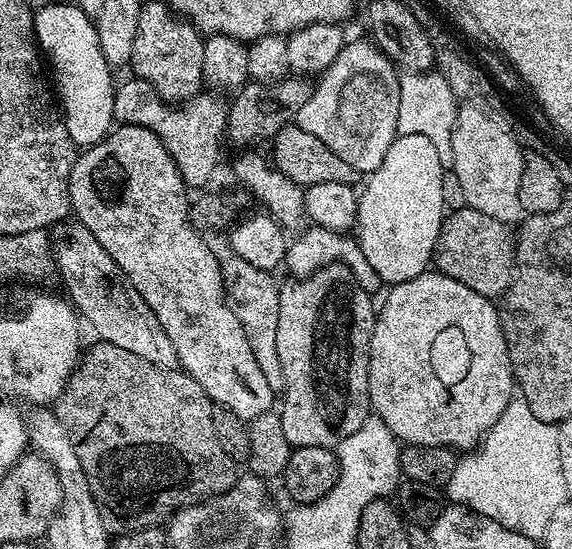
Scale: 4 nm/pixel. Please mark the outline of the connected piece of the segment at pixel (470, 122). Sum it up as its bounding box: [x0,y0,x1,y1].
[451,111,523,225]

